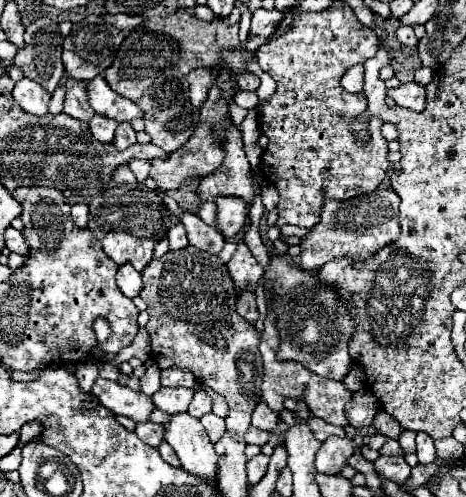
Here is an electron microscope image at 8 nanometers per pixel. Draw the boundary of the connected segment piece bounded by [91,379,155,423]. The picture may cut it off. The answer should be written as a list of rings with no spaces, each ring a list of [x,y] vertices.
[[[97,379],[91,393],[101,401],[103,407],[113,411],[115,415],[125,415],[135,423],[147,423],[155,409],[151,397],[129,387],[123,387],[117,381]]]

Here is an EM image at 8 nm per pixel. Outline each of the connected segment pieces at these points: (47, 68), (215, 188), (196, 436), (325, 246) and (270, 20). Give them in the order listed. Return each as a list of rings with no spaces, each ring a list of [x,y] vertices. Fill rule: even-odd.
[[[51,19],[31,23],[25,29],[25,47],[23,51],[17,51],[13,59],[15,67],[53,93],[63,75],[61,43],[63,37],[57,33],[57,25]]]
[[[229,125],[229,129],[223,135],[223,163],[213,173],[205,175],[197,187],[201,199],[211,199],[215,195],[227,195],[227,197],[239,197],[250,206],[257,189],[253,185],[251,177],[251,165],[243,151],[243,139],[241,131],[235,125]]]
[[[173,415],[165,425],[165,441],[175,449],[181,467],[207,481],[217,481],[217,455],[203,425],[191,415]]]
[[[377,189],[347,201],[327,201],[321,221],[301,239],[301,267],[315,271],[331,259],[351,255],[351,259],[367,259],[399,237],[399,195],[393,189]]]
[[[257,9],[253,13],[253,21],[251,21],[251,35],[261,35],[261,37],[271,37],[273,31],[277,29],[277,25],[281,23],[283,13],[279,13],[277,9],[267,11],[267,9]]]

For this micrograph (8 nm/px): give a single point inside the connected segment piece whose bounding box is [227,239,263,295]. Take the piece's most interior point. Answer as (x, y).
(244, 270)

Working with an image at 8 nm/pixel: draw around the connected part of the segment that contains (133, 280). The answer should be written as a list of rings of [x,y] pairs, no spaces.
[[[123,265],[117,271],[117,285],[119,285],[119,291],[123,291],[125,297],[133,299],[133,297],[139,295],[139,291],[143,287],[141,273],[135,271],[131,265]]]

